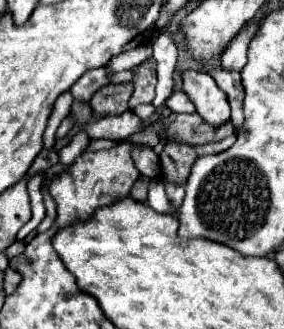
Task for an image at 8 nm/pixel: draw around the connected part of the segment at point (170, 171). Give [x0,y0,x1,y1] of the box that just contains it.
[160,135,236,183]

